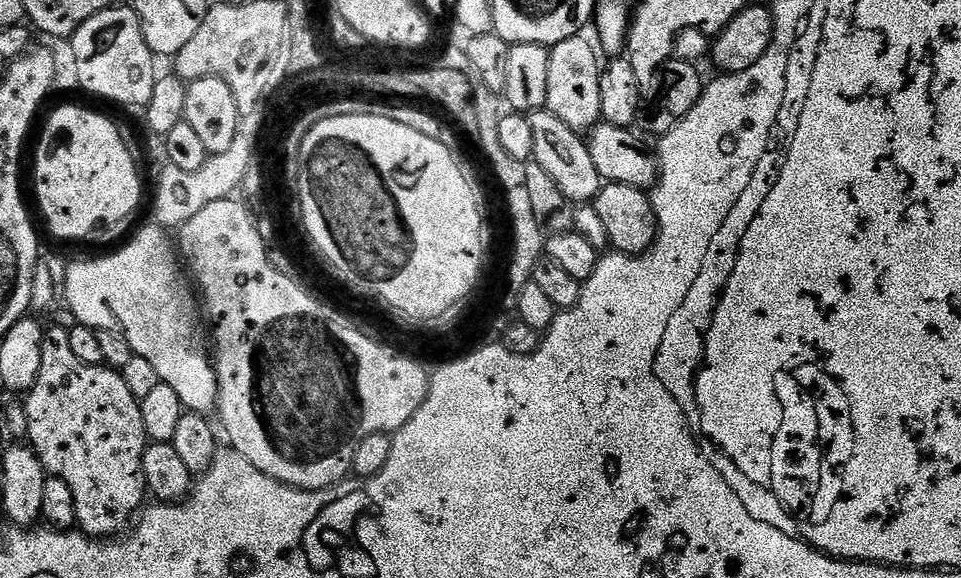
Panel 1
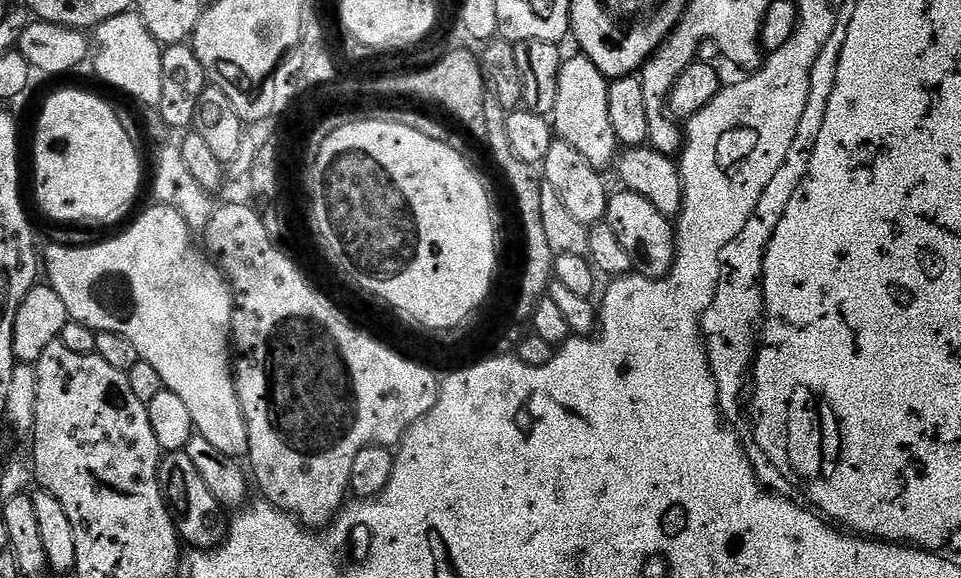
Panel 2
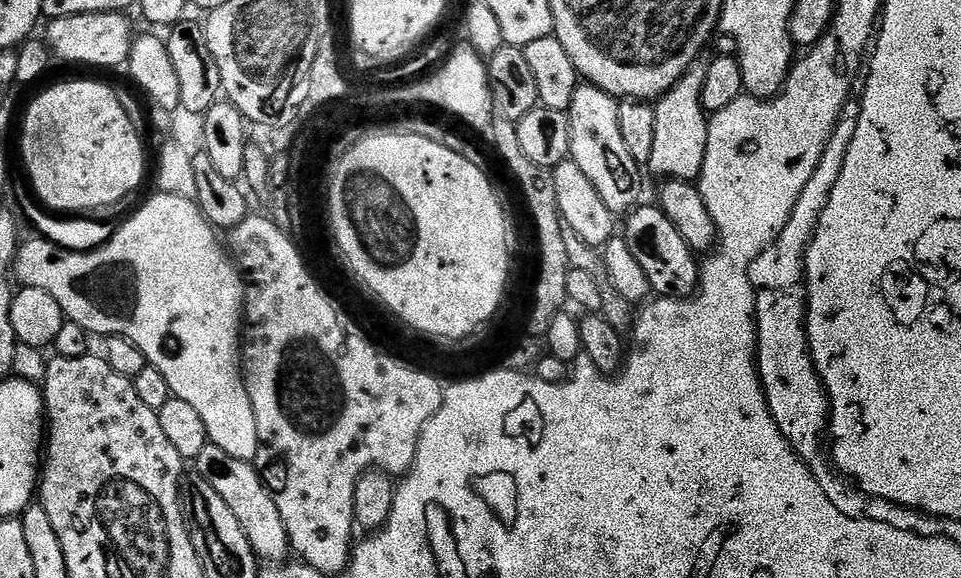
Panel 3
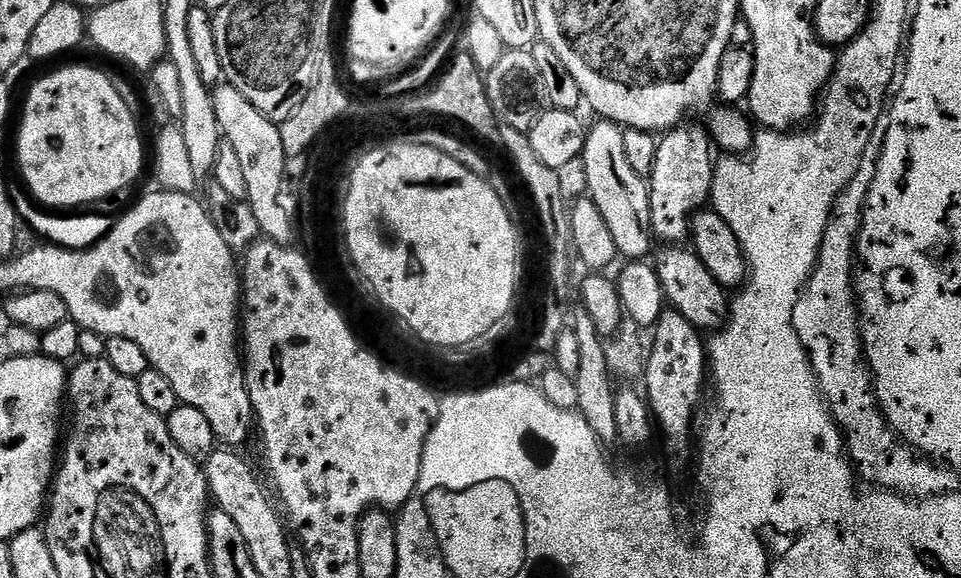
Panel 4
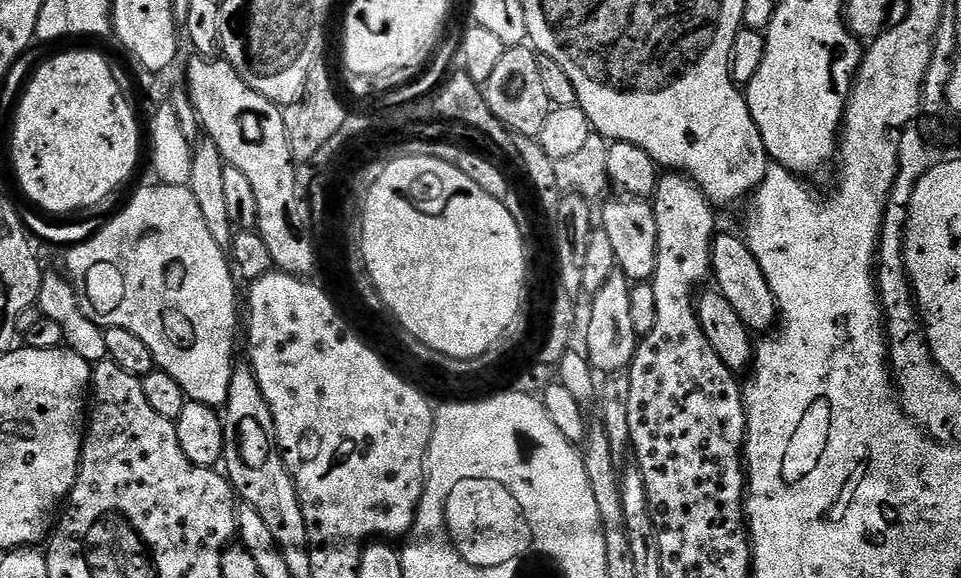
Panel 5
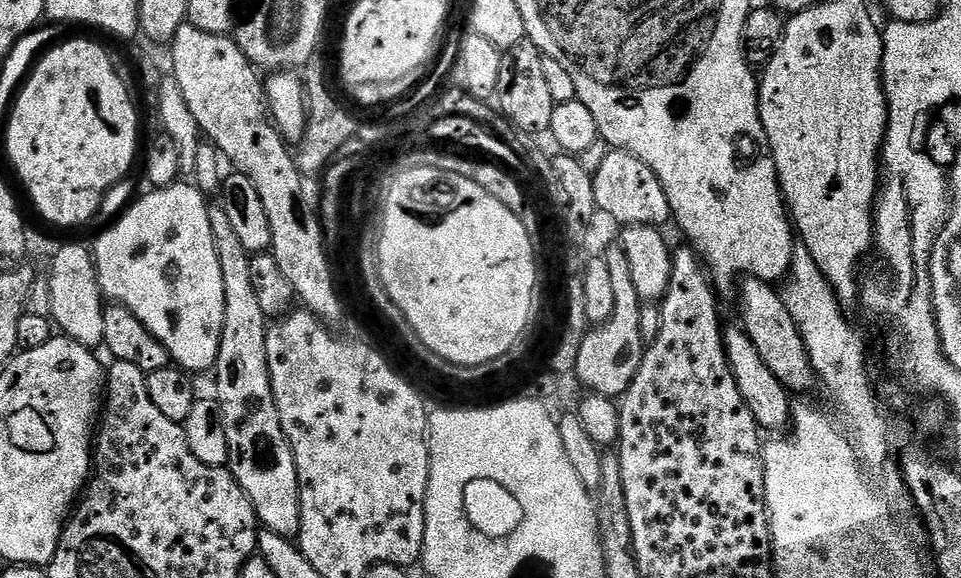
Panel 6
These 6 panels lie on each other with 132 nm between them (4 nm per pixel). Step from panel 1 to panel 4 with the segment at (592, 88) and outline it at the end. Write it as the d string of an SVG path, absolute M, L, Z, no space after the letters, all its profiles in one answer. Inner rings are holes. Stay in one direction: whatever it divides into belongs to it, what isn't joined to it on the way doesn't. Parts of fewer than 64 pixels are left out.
M606 119L596 123L600 124L588 128L582 157L584 176L588 179L587 195L598 206L602 218L606 218L606 226L610 226L610 235L614 238L617 253L628 262L643 260L649 255L648 251L653 251L652 244L654 245L650 226L648 180L639 176L626 159L621 125Z

